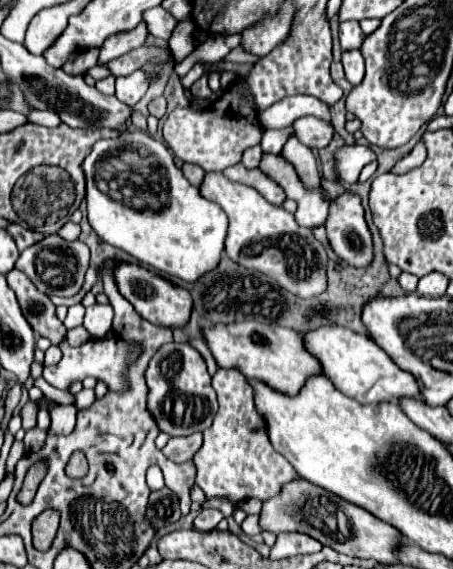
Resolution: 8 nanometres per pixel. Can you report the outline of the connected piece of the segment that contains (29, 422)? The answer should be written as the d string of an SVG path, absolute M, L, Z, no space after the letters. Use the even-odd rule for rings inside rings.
M28 402L22 410L22 428L24 430L32 430L36 428L36 408L32 402Z

